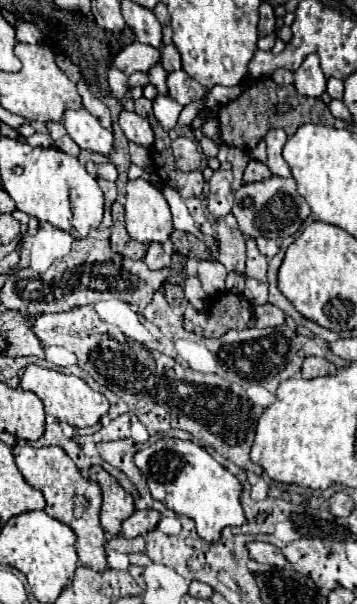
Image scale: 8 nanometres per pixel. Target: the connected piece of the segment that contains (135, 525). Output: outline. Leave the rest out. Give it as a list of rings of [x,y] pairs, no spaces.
[[[136,510],[124,524],[122,524],[122,534],[126,538],[136,538],[136,536],[144,536],[150,530],[156,528],[160,520],[160,512],[156,510]]]

